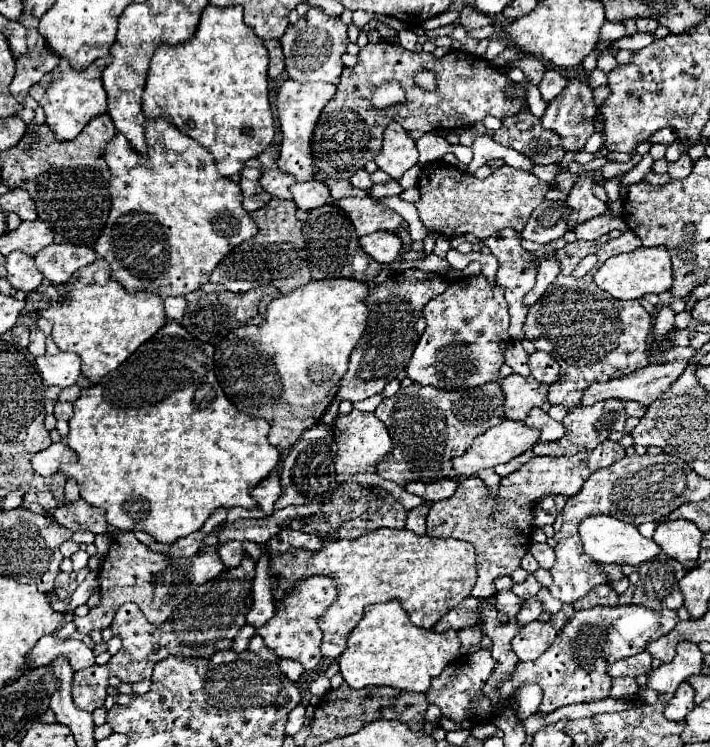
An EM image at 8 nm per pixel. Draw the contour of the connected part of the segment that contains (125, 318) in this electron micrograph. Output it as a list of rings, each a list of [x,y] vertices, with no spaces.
[[[103,257],[73,273],[65,289],[67,293],[59,305],[41,309],[37,317],[53,321],[53,341],[61,351],[73,351],[81,357],[83,375],[91,383],[99,383],[103,375],[117,369],[141,343],[151,339],[167,323],[163,299],[153,291],[127,291],[111,275],[109,263]]]

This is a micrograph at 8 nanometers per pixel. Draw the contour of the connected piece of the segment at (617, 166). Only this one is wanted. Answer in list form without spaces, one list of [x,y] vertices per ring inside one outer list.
[[[633,155],[631,161],[627,161],[627,163],[607,163],[607,165],[603,167],[603,175],[605,175],[605,179],[609,179],[609,177],[613,177],[613,175],[627,173],[627,171],[633,169],[637,163],[639,163],[639,155]]]

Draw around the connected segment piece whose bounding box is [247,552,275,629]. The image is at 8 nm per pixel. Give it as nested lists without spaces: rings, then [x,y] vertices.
[[[265,552],[256,563],[256,574],[253,579],[253,607],[247,615],[247,625],[259,629],[275,613],[275,601],[269,589],[269,560]]]

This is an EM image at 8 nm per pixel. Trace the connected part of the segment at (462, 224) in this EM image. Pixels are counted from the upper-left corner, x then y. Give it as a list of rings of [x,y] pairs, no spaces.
[[[433,161],[421,167],[419,193],[421,199],[415,203],[419,217],[427,229],[445,237],[459,237],[471,233],[479,239],[487,239],[493,233],[511,227],[521,231],[533,209],[543,203],[549,185],[537,179],[533,173],[499,167],[489,177],[477,179],[467,171],[461,171],[443,161]]]

